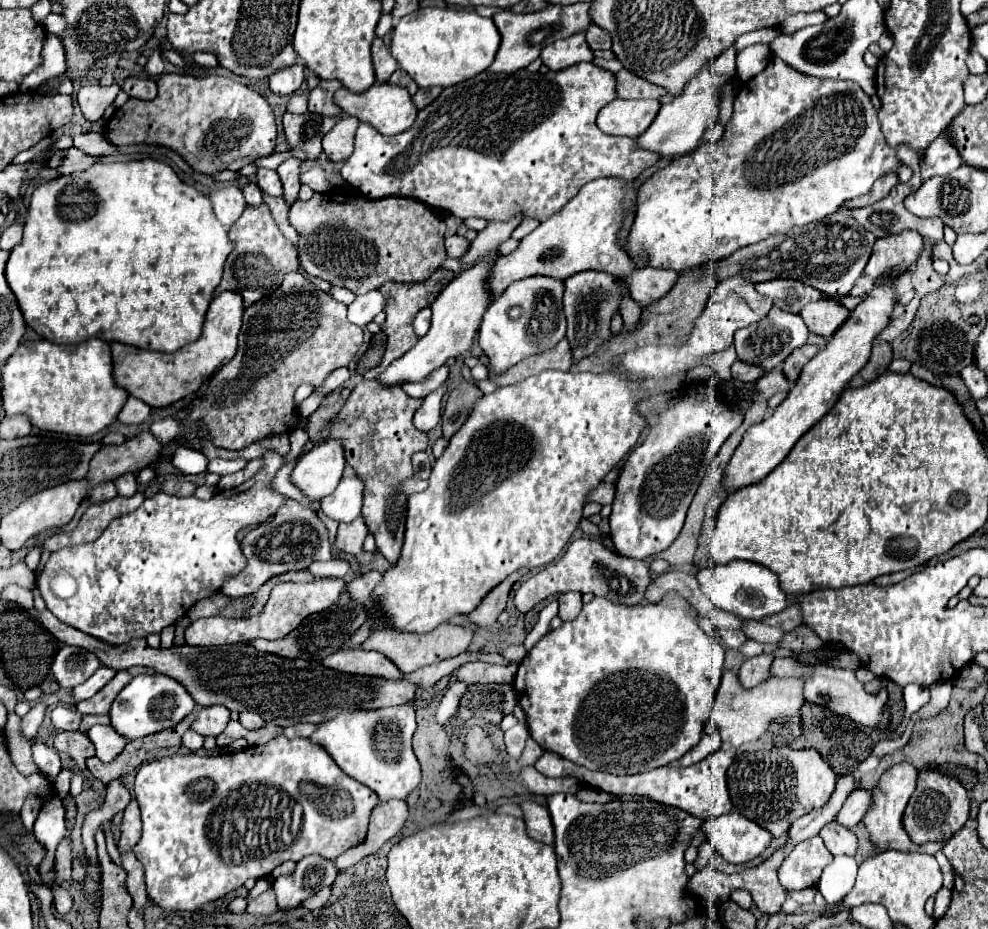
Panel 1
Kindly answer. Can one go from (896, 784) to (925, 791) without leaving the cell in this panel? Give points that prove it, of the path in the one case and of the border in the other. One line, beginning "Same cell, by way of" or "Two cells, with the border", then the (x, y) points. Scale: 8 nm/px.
Two cells, with the border (919, 770), (916, 790), (910, 797), (902, 817), (904, 831), (918, 845), (929, 842), (945, 842)

